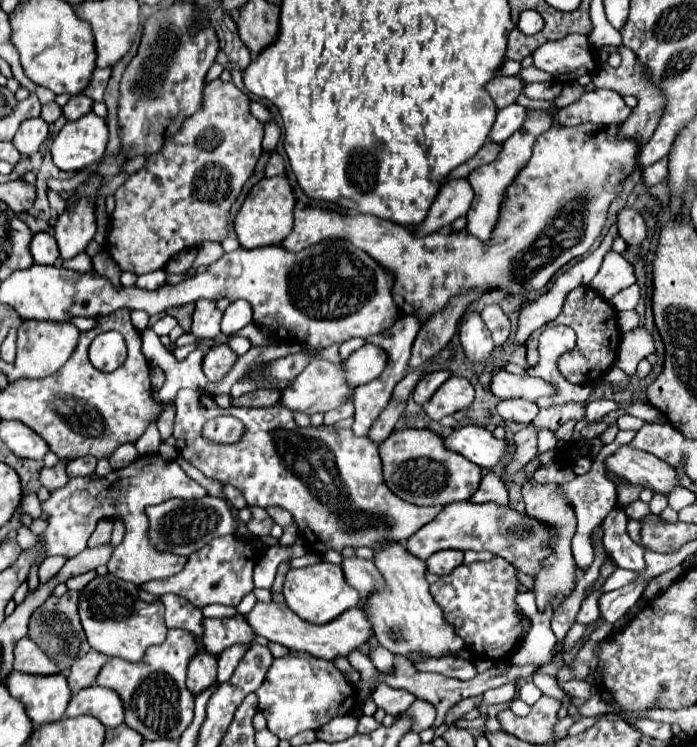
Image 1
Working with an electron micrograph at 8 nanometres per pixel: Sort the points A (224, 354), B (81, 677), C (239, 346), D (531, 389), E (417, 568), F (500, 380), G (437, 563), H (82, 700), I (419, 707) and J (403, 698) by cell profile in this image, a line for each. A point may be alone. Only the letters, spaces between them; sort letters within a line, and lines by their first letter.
A
B
C
D F
E
G
H
I
J

